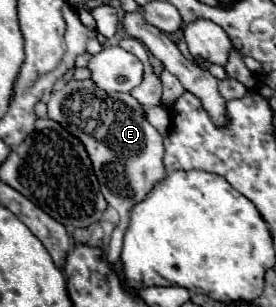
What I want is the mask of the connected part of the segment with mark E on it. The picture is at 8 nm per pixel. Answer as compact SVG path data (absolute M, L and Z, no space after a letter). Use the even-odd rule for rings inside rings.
M90 78L80 80L80 82L78 80L66 82L60 90L52 92L46 106L48 106L48 118L50 120L60 122L60 126L64 126L70 134L76 134L76 138L80 138L80 142L84 142L84 148L88 150L88 158L92 158L94 174L100 182L100 192L104 194L106 202L120 214L120 224L112 230L110 246L108 246L108 254L106 254L106 262L112 268L120 268L118 262L120 262L120 250L122 250L122 236L124 236L126 226L128 226L130 210L134 204L138 204L146 198L146 194L152 190L152 186L156 182L160 182L166 176L166 170L162 164L162 158L164 158L162 136L146 120L144 106L132 94L108 94L108 92L100 90Z

